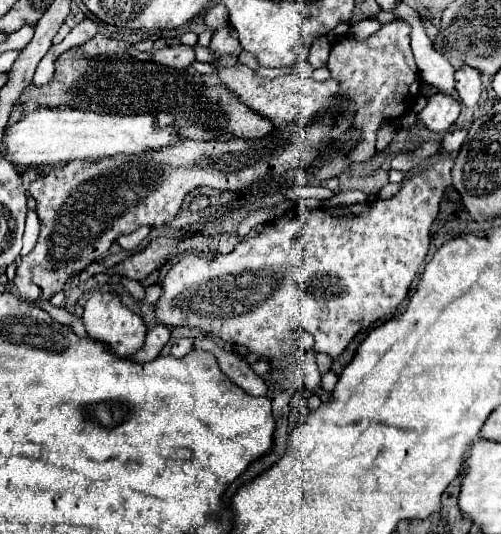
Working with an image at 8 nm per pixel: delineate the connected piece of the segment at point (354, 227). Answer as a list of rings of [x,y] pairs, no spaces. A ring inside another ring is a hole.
[[[452,159],[436,161],[422,175],[404,181],[400,193],[392,199],[332,207],[328,211],[290,207],[282,217],[268,221],[256,237],[240,241],[228,255],[214,259],[188,255],[180,259],[160,283],[162,295],[154,305],[154,317],[168,327],[200,327],[222,337],[226,343],[248,347],[268,363],[294,357],[292,333],[304,329],[314,337],[314,353],[326,353],[336,359],[362,329],[392,317],[408,297],[428,253],[430,227],[438,215],[444,189],[452,185],[452,165]]]

